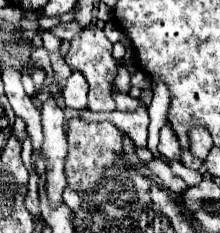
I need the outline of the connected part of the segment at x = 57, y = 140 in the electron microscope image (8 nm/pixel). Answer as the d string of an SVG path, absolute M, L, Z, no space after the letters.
M50 98L44 102L42 110L42 156L46 158L46 192L52 208L58 208L62 200L62 192L66 188L66 174L64 174L64 160L68 154L66 142L66 116L56 106L56 100Z

